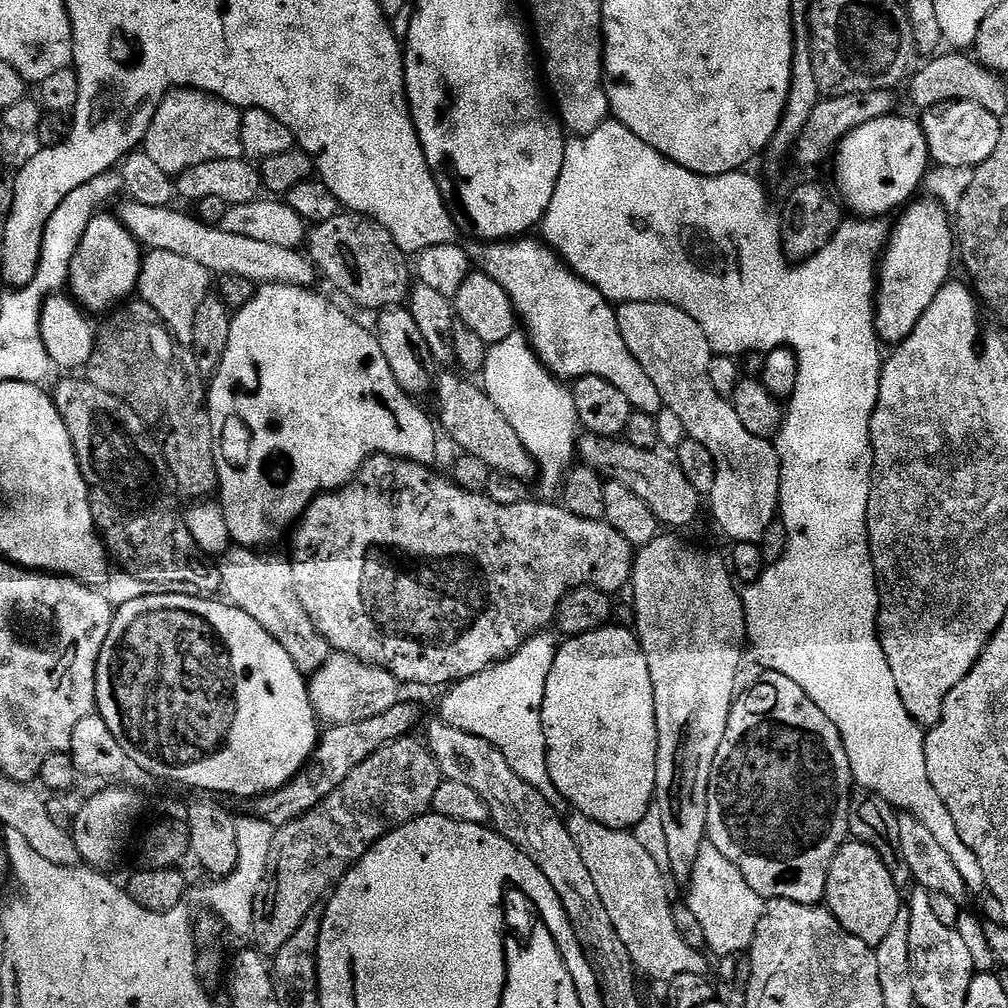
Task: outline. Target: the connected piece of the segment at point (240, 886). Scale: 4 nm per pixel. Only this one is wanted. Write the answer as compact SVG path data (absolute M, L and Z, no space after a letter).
M255 814L240 816L236 821L238 826L238 866L229 876L217 879L205 890L204 896L213 913L219 916L221 921L229 929L236 932L251 933L252 911L254 910L254 898L258 894L260 884L266 874L266 866L270 858L270 846L274 835L273 825L264 820L259 820Z

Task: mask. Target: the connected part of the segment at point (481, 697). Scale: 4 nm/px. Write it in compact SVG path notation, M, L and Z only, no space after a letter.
M551 631L537 632L520 645L513 656L507 656L499 664L451 685L440 700L438 712L439 719L445 724L494 745L506 762L510 762L514 774L530 782L534 790L541 792L545 800L554 805L559 805L562 797L554 786L554 778L550 778L542 706L546 678L550 674L550 666L554 666L557 647L557 637Z

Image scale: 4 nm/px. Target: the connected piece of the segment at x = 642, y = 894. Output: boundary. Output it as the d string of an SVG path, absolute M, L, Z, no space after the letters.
M577 812L572 816L566 822L571 837L574 838L575 845L579 847L579 853L582 854L582 860L586 862L586 868L590 871L590 878L593 879L598 894L601 895L602 904L606 908L610 922L614 923L614 928L618 931L618 938L622 939L622 944L626 946L627 953L630 954L637 971L660 981L661 984L669 983L680 974L707 975L710 966L708 969L706 954L688 946L676 930L666 874L658 869L654 858L643 849L642 842L638 841L635 833L627 829L602 826L601 823L594 822L588 816Z

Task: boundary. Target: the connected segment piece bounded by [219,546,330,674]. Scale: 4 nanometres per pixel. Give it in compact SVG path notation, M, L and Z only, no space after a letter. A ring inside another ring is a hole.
M243 546L229 547L223 553L219 565L223 595L227 603L250 614L258 626L265 628L278 642L278 646L282 646L282 650L294 658L300 672L317 672L330 655L326 638L316 629L310 614L306 612L306 606L302 606L298 598L291 563L280 556L267 556L266 553L264 550Z

